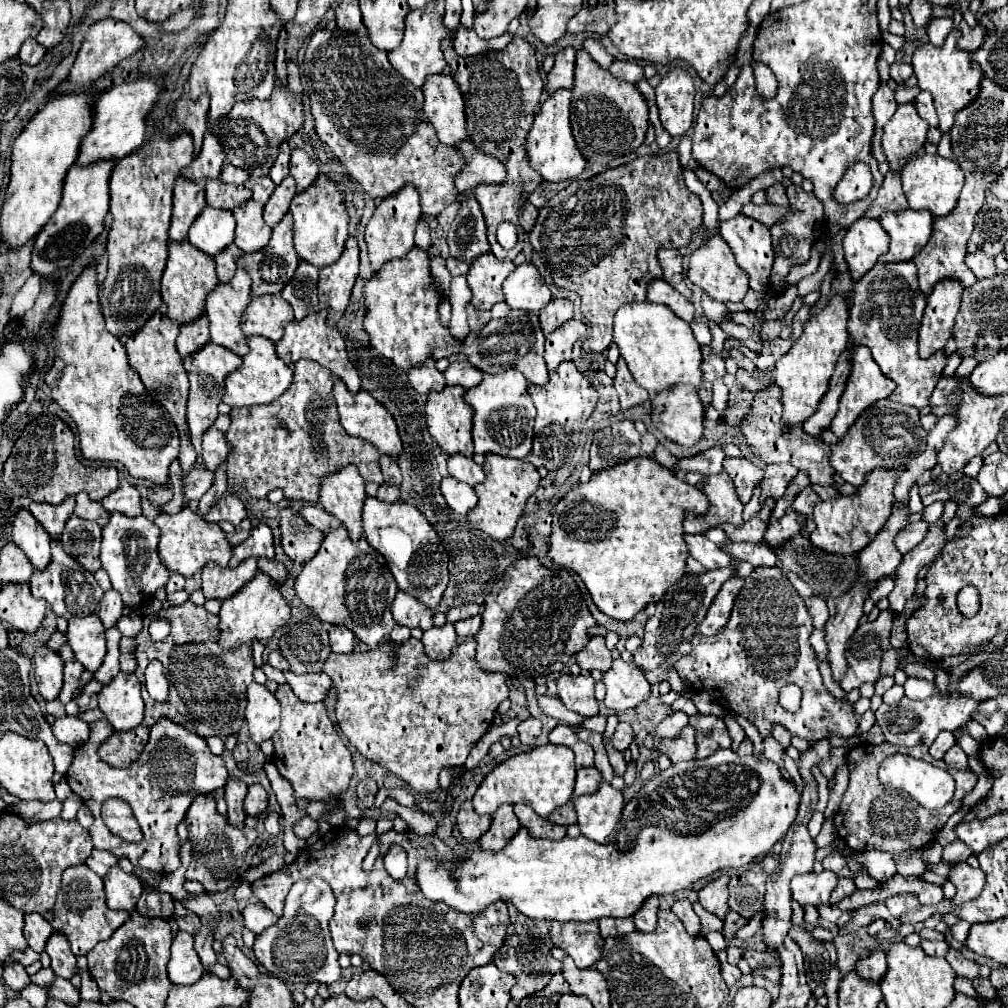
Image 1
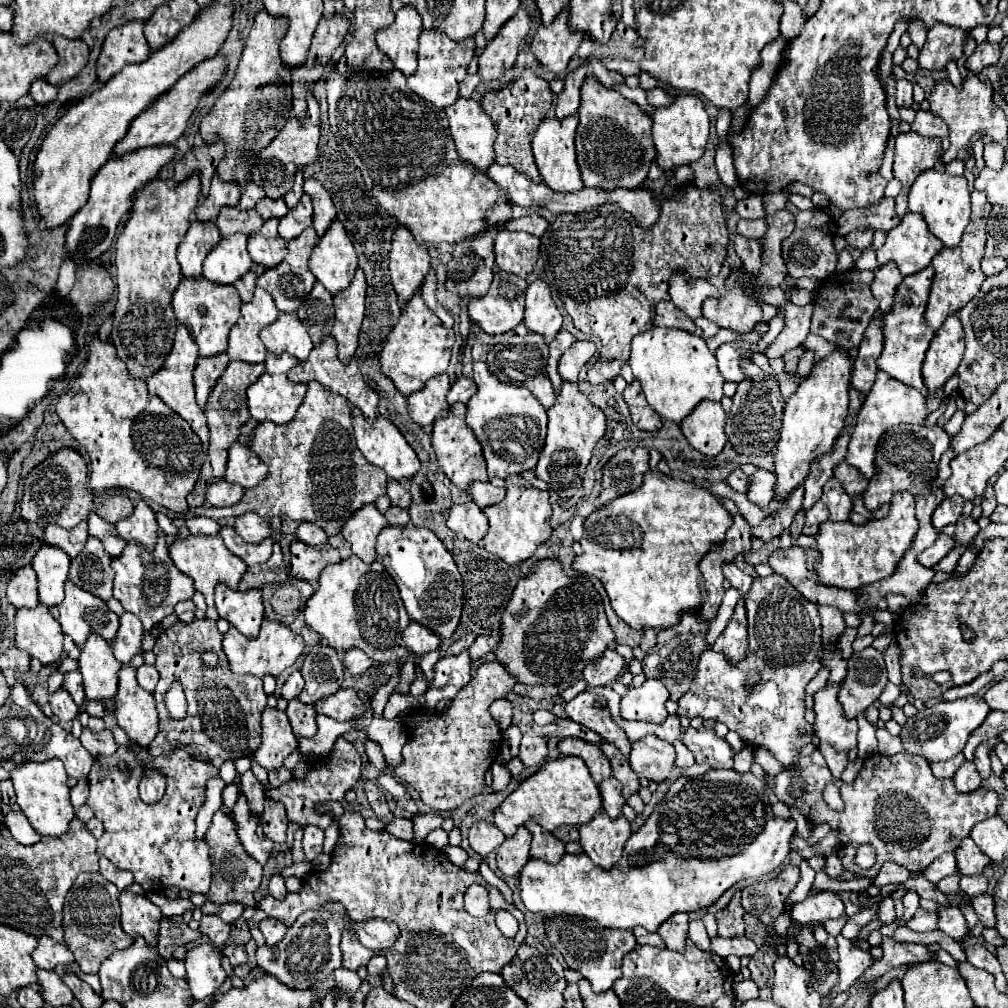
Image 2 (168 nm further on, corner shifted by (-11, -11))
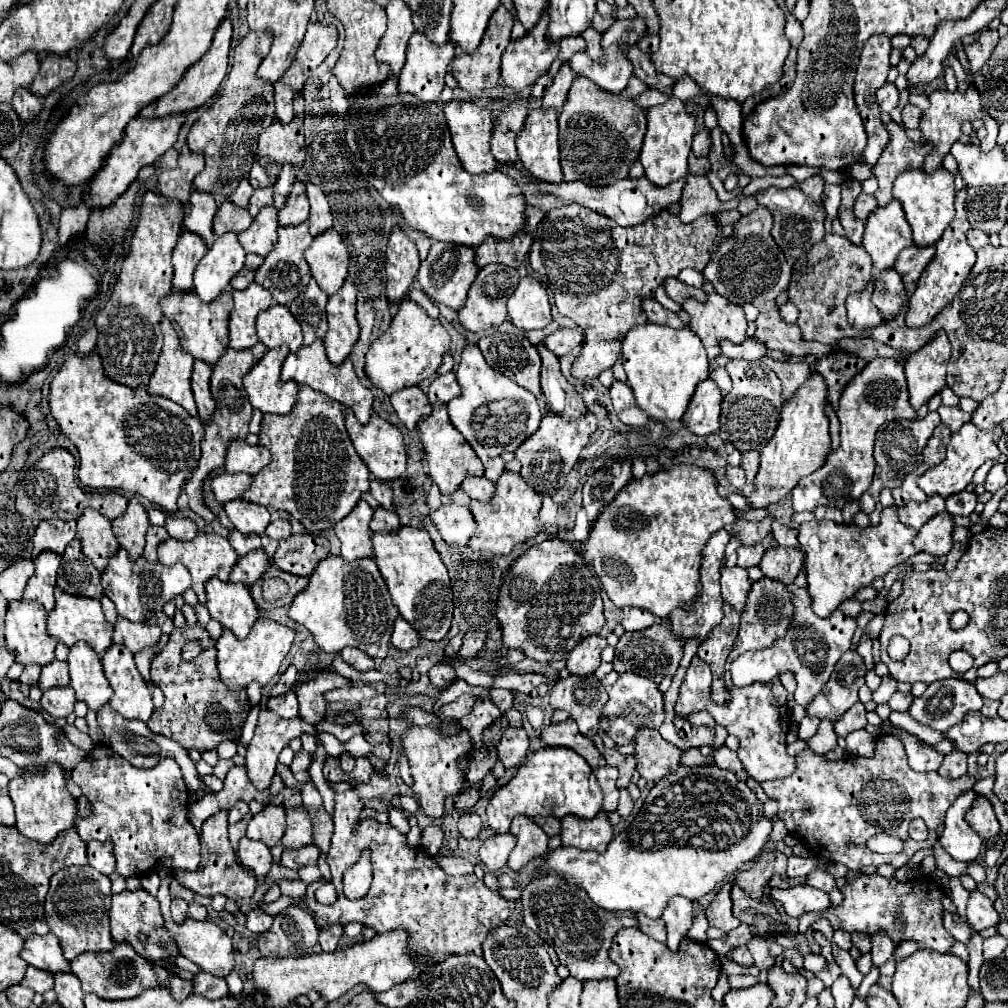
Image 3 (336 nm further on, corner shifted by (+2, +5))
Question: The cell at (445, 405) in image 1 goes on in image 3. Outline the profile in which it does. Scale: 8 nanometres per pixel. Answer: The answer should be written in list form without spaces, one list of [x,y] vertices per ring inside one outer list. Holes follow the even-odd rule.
[[[439,402],[433,404],[431,416],[427,416],[419,422],[419,434],[421,434],[421,442],[425,448],[425,456],[427,456],[427,468],[429,468],[427,474],[439,486],[443,496],[451,496],[455,490],[459,490],[461,482],[467,476],[483,474],[481,460],[477,460],[477,454],[473,452],[473,448],[469,448],[469,444],[465,444],[465,438],[449,422],[445,404],[439,404]]]

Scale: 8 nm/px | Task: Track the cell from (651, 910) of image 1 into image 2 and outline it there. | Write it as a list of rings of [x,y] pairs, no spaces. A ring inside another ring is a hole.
[[[676,912],[674,916],[670,916],[670,920],[666,920],[666,924],[662,924],[662,928],[658,928],[658,934],[662,936],[666,948],[682,952],[684,950],[684,938],[688,934],[688,914],[684,912]]]

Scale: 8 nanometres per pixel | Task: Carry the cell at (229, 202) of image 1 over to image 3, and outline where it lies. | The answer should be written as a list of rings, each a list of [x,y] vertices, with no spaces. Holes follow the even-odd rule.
[[[223,202],[223,206],[219,208],[219,212],[213,220],[213,230],[217,236],[221,236],[225,232],[239,234],[239,232],[247,230],[249,224],[251,224],[251,216],[245,208],[237,208],[233,202]]]

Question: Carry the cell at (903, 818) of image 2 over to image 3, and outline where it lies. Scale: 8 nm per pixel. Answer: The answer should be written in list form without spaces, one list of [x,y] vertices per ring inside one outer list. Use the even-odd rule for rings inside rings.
[[[881,734],[873,758],[847,756],[845,760],[829,762],[807,748],[797,756],[791,776],[763,782],[761,786],[769,798],[779,802],[777,818],[785,822],[789,834],[807,842],[813,854],[845,864],[851,872],[859,872],[865,866],[905,866],[913,854],[923,848],[923,844],[913,842],[907,834],[909,822],[917,816],[925,820],[933,846],[937,842],[937,826],[945,820],[945,812],[955,798],[971,790],[973,784],[975,778],[969,774],[957,780],[945,780],[937,772],[913,772],[907,764],[903,744],[891,734]],[[805,804],[813,806],[811,812],[803,810]],[[879,832],[901,836],[905,850],[901,854],[875,854],[865,848],[865,842]],[[849,844],[853,848],[849,848]]]

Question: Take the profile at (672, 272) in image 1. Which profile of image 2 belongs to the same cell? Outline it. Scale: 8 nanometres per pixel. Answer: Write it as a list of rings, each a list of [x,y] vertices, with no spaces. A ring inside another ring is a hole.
[[[684,270],[674,272],[674,276],[670,278],[670,296],[680,310],[684,310],[692,320],[696,320],[702,316],[704,298],[718,296],[718,290],[708,278],[700,278]]]

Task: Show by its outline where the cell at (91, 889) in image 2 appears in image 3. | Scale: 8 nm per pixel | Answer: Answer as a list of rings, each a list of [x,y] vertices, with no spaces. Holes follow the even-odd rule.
[[[71,866],[51,878],[51,888],[45,900],[45,920],[51,932],[59,938],[63,956],[71,962],[83,952],[109,952],[115,942],[109,934],[111,882],[105,874],[87,866]]]

